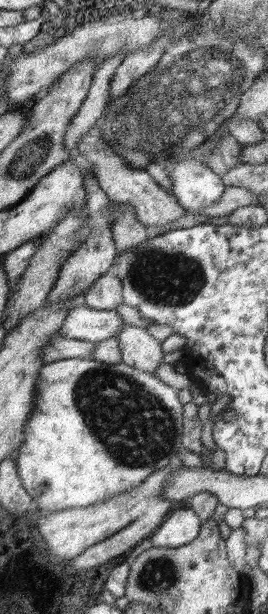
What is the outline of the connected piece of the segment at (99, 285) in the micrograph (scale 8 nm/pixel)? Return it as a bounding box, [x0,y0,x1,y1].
[83,275,124,310]

